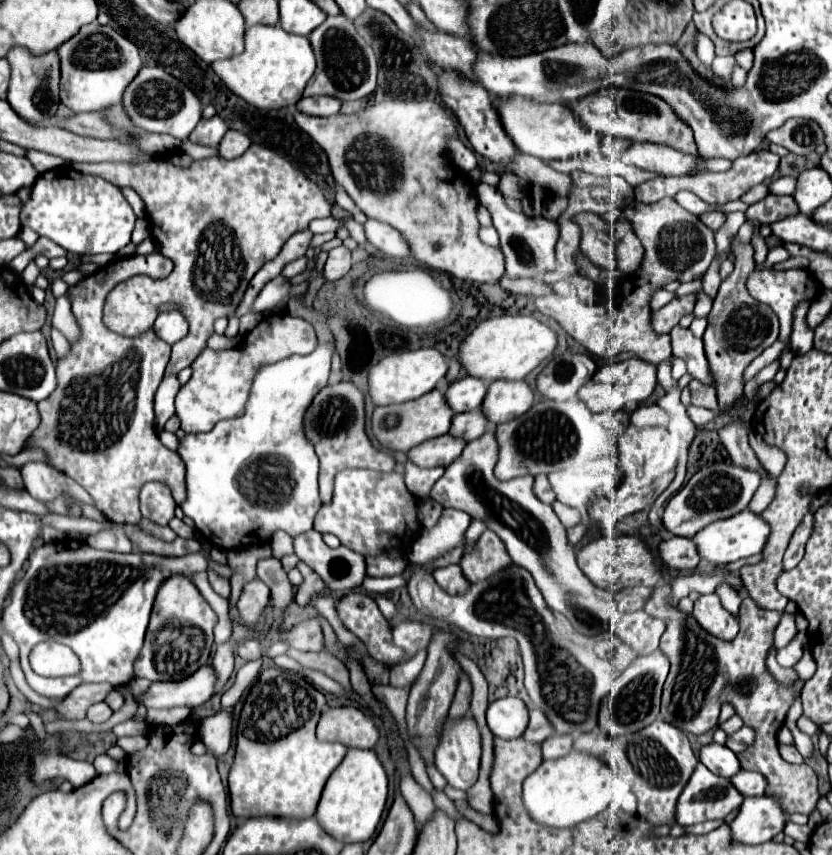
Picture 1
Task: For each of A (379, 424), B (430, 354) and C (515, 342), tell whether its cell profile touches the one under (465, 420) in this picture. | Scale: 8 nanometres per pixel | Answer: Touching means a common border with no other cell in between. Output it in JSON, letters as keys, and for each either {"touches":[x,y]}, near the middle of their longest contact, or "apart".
{"A":{"touches":[450,423]},"B":"apart","C":"apart"}

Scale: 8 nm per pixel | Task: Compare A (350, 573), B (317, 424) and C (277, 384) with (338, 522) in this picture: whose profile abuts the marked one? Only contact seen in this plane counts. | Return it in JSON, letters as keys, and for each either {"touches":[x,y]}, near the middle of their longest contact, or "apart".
{"A":{"touches":[353,550]},"B":{"touches":[352,468]},"C":{"touches":[315,515]}}

